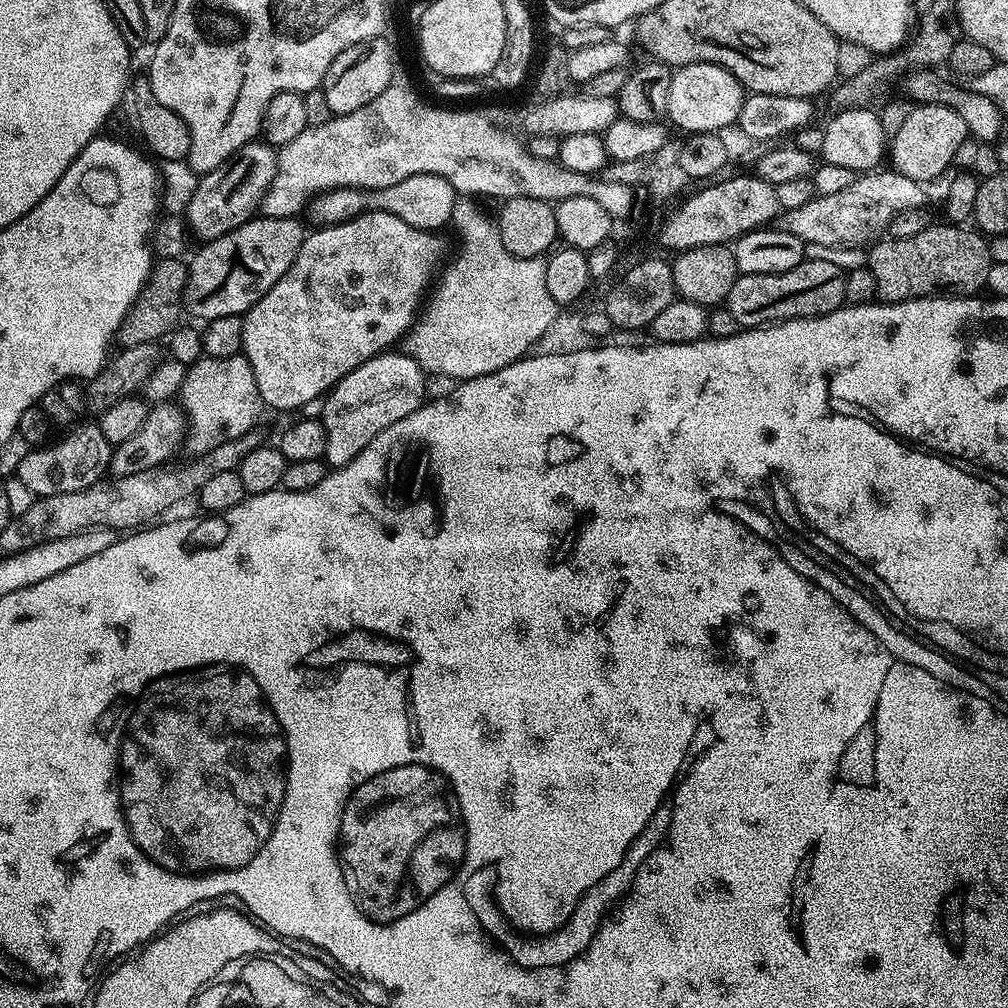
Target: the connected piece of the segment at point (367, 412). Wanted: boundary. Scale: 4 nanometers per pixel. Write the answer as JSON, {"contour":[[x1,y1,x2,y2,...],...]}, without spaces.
{"contour":[[385,350,379,356,362,362,346,378,339,380,327,393,322,423,326,430,326,454,324,460,332,468,346,466,355,456,362,454,386,426,402,422,406,414,414,414,426,402,424,379,426,373,413,356,403,351]]}

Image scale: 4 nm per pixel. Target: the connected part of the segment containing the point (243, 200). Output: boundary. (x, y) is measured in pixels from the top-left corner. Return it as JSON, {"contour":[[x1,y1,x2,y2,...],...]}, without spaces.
{"contour":[[253,142,247,144,242,150,235,152,232,159,226,161,222,166,205,172,199,177,197,188,194,190,193,197,190,198,186,211,187,227,190,229,191,235,193,232,197,236,197,241,216,240,222,234,242,226,260,212,260,203,264,200,266,190,276,173,276,153,277,149,275,147,263,142]]}

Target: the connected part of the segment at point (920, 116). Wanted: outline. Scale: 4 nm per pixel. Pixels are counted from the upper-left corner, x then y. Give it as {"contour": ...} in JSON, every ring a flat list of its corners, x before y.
{"contour":[[916,104,909,107,906,122,890,137,891,167,906,178,929,182,936,180,951,164,958,154,958,146,969,139,968,127,954,110,941,104]]}

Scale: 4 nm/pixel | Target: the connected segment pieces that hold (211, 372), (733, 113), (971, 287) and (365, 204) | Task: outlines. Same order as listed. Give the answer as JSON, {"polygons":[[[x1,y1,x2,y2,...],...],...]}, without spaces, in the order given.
{"polygons":[[[242,354,230,358,203,355,187,365,178,403,186,417,186,448,189,448,193,452,191,455,196,458,214,450,216,446,222,446,222,442,246,434,261,423,262,401,258,394,258,382,254,382,254,370,250,370,250,362]],[[685,64,677,67,672,73,666,116,673,125,676,123,681,128,681,133,684,134,718,132,720,128,730,126,739,121,745,95,746,90,736,81,734,74,730,74,722,66,718,66,717,64]],[[956,222,943,223,929,223,926,230,918,230,918,234,910,238,877,239,867,249,866,267,874,274,876,295,881,301,920,300,923,296,974,296,985,287,993,263,988,240,971,227,968,229]],[[412,174,394,186,371,189,334,188,320,193,309,205,308,214,312,216,313,225,327,226,344,223,366,211,382,211,394,214,415,229,436,232,438,228,449,225,457,203,457,190,446,178,436,174]]]}

